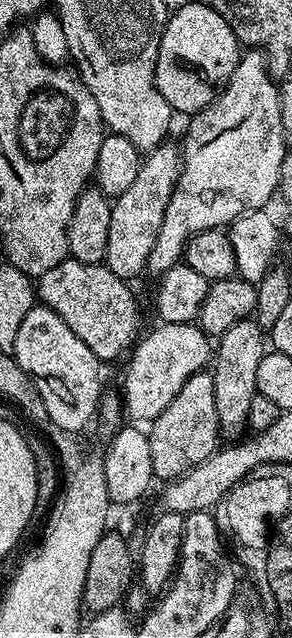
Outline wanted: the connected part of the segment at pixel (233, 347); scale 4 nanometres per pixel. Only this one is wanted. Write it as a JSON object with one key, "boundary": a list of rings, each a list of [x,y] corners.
{"boundary":[[[253,318],[236,322],[232,330],[217,337],[216,351],[212,356],[212,371],[216,386],[216,414],[221,435],[225,439],[227,436],[227,441],[237,441],[247,431],[250,422],[250,403],[252,398],[258,395],[256,366],[260,366],[260,358],[266,355],[267,351],[267,337],[257,320]]]}

